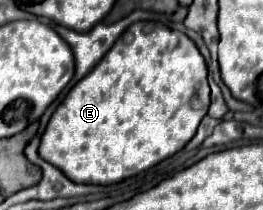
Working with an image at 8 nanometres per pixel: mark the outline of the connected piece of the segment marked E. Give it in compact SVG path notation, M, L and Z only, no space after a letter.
M136 22L90 70L90 76L72 86L54 110L40 138L38 154L58 170L66 172L74 182L114 184L136 176L138 172L176 154L196 134L196 128L206 116L210 104L206 76L206 62L196 44L184 32L172 30L162 22Z

